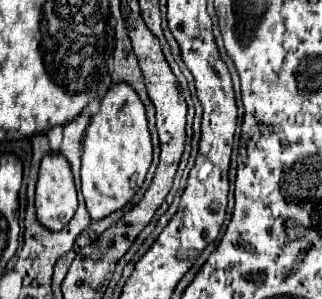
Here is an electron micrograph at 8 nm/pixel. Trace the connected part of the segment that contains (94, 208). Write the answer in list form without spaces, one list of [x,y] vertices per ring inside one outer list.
[[[114,84],[100,102],[100,110],[92,116],[84,134],[82,148],[82,194],[92,220],[124,208],[142,186],[152,164],[152,142],[144,104],[130,84]]]

